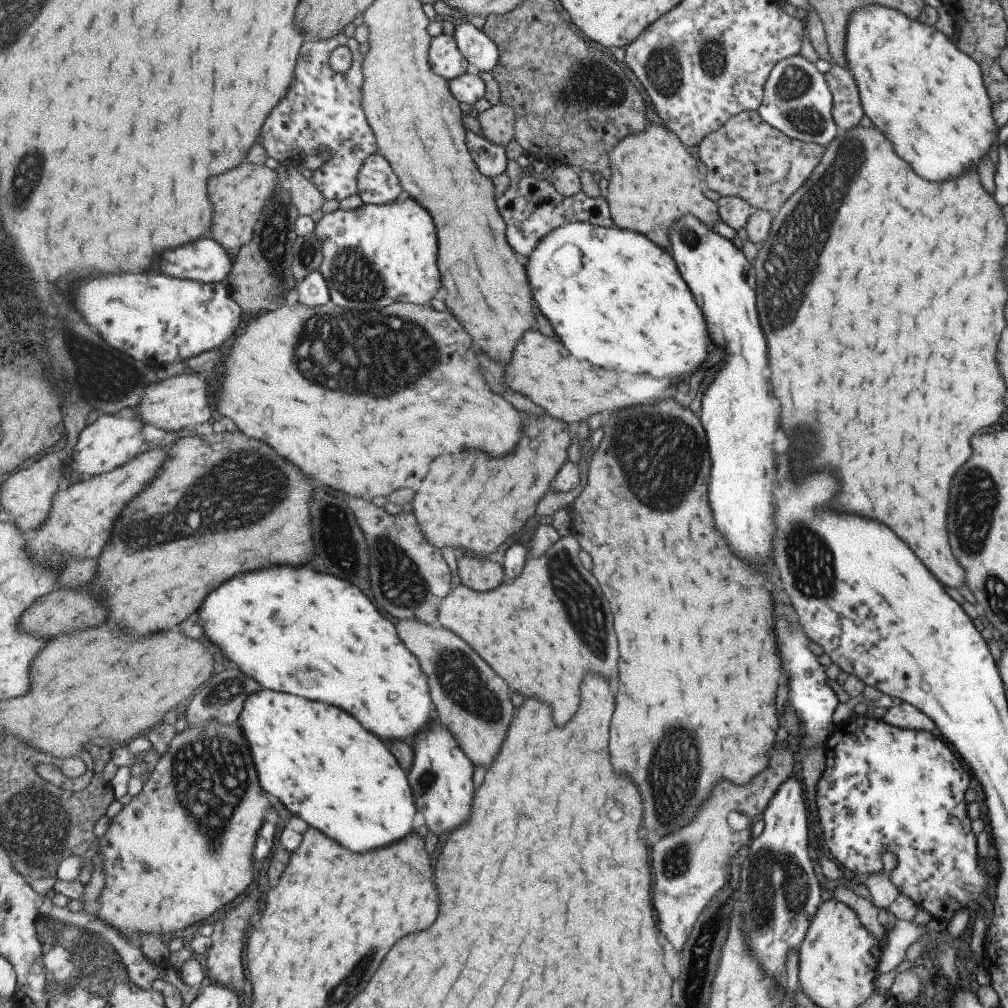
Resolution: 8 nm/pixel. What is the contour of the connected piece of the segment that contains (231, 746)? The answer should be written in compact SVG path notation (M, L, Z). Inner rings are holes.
M205 722L201 727L187 726L170 742L165 756L158 758L141 792L122 807L100 839L105 884L97 899L100 903L97 916L140 946L141 936L151 934L160 938L175 934L203 922L221 908L225 910L253 880L251 848L263 824L267 804L239 726L221 726L215 722L209 726Z

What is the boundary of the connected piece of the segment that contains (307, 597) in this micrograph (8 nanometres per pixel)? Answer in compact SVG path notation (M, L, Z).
M275 566L275 568L261 568L259 572L247 572L247 576L235 576L235 580L229 580L227 584L223 584L223 588L217 588L217 592L211 592L211 596L207 596L207 604L203 604L203 608L199 610L199 624L203 624L205 634L211 642L215 642L221 652L233 660L241 672L249 674L249 678L253 678L259 688L269 688L269 690L281 690L281 692L291 692L297 696L303 696L307 700L319 700L323 704L331 704L337 706L341 710L345 710L347 714L351 714L367 732L379 736L379 738L405 738L409 740L415 732L423 730L427 720L429 720L429 712L431 712L431 702L429 702L429 690L425 684L425 678L419 670L417 660L403 648L403 644L399 642L393 624L387 618L381 618L381 614L375 610L375 606L349 582L329 576L329 574L319 574L313 572L307 566Z

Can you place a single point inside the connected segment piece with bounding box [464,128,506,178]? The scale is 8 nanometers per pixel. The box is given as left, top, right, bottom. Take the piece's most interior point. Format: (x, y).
(490, 160)

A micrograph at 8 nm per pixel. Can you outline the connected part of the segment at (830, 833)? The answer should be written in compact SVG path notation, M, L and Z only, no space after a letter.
M864 714L851 715L838 723L833 723L827 738L824 740L824 767L815 786L816 820L822 830L822 844L833 855L833 858L839 861L841 866L848 868L855 876L862 874L865 877L868 874L882 871L881 854L887 851L891 852L895 856L896 862L890 871L890 879L898 888L898 894L905 894L913 900L918 908L927 910L931 918L935 917L938 921L947 924L949 918L957 910L965 909L968 913L971 912L966 907L967 902L976 902L976 898L981 894L981 891L985 891L987 881L989 881L985 872L981 874L981 868L977 862L976 838L971 833L970 820L965 810L967 804L963 800L963 793L970 785L969 774L963 770L963 766L959 764L955 754L949 750L949 746L941 738L933 738L933 742L931 742L931 734L927 734L927 731L902 729L887 724L883 719L869 718Z

